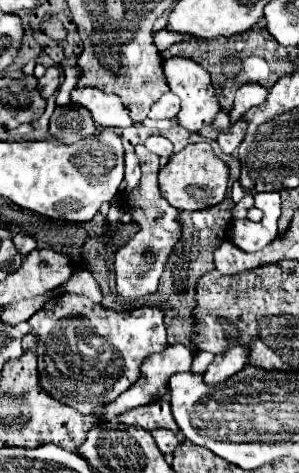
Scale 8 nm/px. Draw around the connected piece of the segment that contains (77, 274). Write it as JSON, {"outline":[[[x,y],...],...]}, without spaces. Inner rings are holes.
{"outline":[[[75,270],[71,274],[71,278],[67,280],[67,284],[63,286],[63,290],[71,292],[71,294],[83,294],[83,296],[91,298],[93,302],[101,302],[101,298],[103,298],[103,292],[99,290],[99,286],[89,270]]]}

